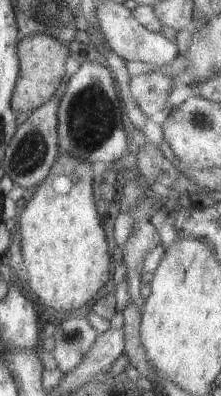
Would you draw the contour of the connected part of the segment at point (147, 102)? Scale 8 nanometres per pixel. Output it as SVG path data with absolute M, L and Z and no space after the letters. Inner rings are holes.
M160 72L130 78L131 96L147 120L153 114L170 108L169 98L173 91L173 80Z

